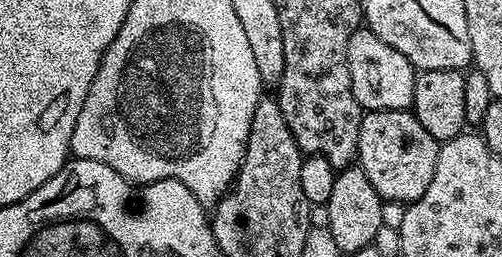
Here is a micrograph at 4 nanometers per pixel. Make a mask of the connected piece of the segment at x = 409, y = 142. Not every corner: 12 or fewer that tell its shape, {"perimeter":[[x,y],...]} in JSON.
{"perimeter":[[410,110],[368,111],[357,166],[380,199],[419,200],[440,146]]}

